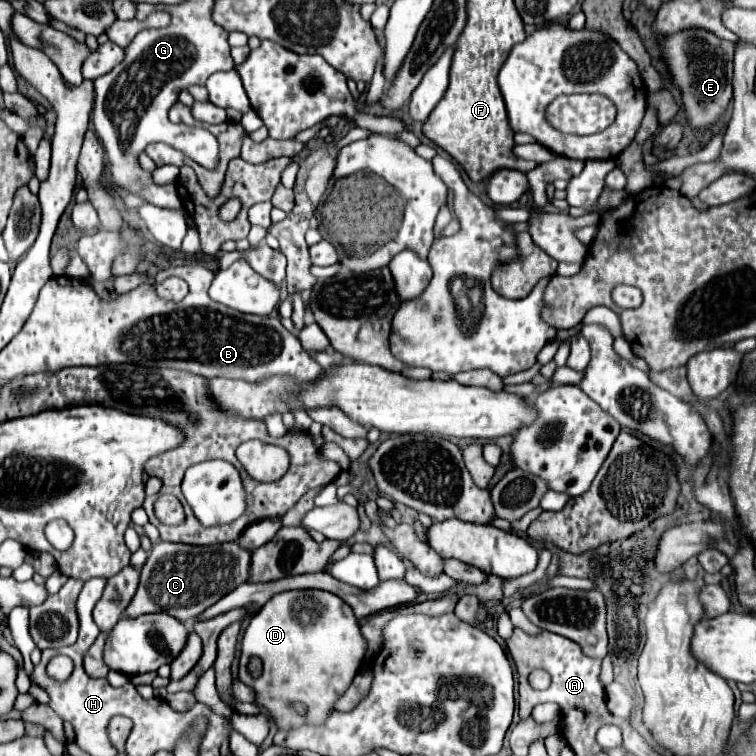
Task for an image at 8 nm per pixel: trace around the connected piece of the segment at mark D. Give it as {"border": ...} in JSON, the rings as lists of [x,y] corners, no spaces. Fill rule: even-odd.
{"border":[[[301,589],[301,591],[283,591],[271,597],[249,621],[243,641],[241,641],[241,659],[239,659],[239,681],[255,691],[255,705],[263,707],[271,721],[279,729],[297,729],[301,725],[321,725],[331,715],[335,701],[347,691],[349,683],[355,679],[363,657],[367,653],[367,641],[361,635],[359,621],[353,609],[329,591]],[[257,655],[263,659],[263,675],[251,677],[247,673],[249,659]],[[301,701],[307,705],[305,715],[297,715],[289,703]]]}

